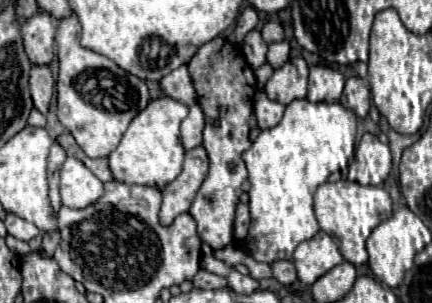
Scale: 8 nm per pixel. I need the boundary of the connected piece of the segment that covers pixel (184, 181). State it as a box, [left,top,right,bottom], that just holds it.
[159,146,209,226]

